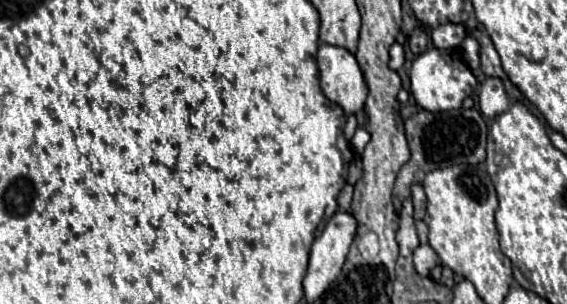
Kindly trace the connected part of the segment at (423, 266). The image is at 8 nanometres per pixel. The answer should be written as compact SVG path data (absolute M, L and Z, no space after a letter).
M419 245L415 251L413 251L413 265L415 265L415 271L421 275L421 277L429 277L431 269L439 263L439 257L437 253L429 247L429 245Z

